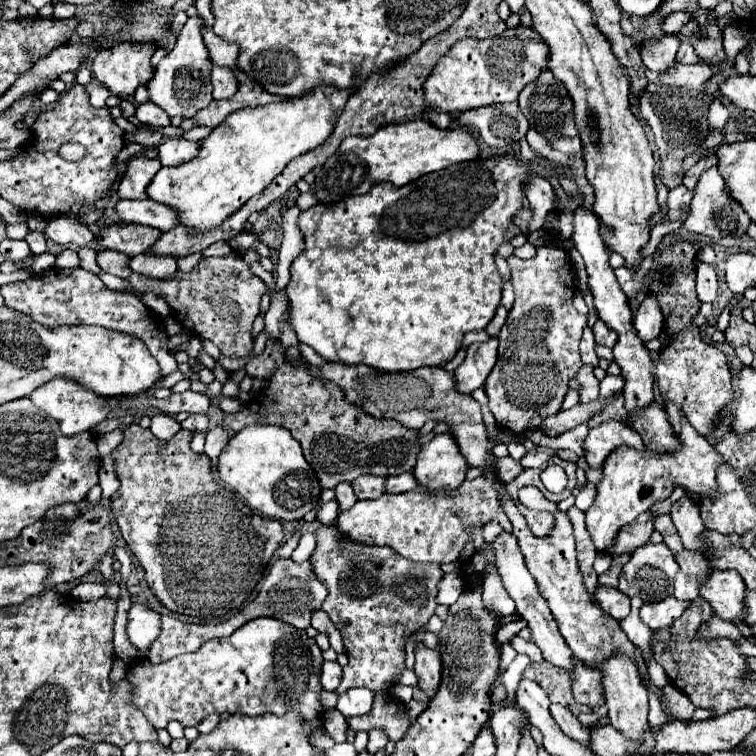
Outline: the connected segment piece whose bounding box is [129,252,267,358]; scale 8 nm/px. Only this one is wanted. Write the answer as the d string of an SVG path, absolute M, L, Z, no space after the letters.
M233 252L219 258L203 258L189 274L175 272L167 280L153 280L141 274L131 274L129 282L135 294L155 292L167 300L175 318L193 334L209 338L225 356L245 358L253 350L253 320L259 314L259 298L265 294L265 282L255 276L241 254Z

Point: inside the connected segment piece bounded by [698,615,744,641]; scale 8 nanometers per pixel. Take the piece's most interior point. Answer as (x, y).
(715, 628)

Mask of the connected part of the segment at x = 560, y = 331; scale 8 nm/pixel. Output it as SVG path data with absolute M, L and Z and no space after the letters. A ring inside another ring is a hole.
M557 242L539 246L537 256L531 260L509 256L507 264L511 268L515 302L497 334L499 358L483 388L495 420L503 428L521 434L537 414L555 414L559 410L569 390L567 382L581 368L579 342L587 326L587 316L579 314L571 304L577 288L575 274L567 250ZM531 310L543 310L543 314Z

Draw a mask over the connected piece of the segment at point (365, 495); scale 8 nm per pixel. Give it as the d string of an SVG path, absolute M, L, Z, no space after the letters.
M359 476L351 482L359 500L373 500L385 492L385 476Z

